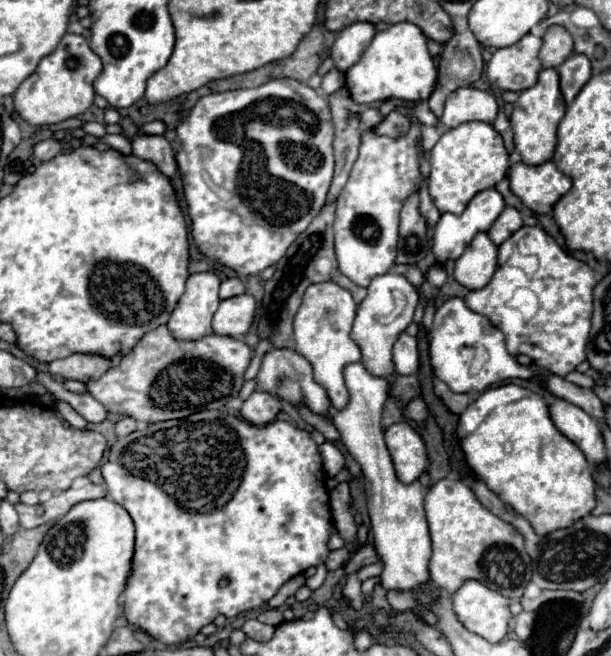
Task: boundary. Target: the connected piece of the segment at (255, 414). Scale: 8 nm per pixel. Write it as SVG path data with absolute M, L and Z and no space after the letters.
M254 391L242 405L240 409L240 415L254 423L254 425L266 425L270 421L276 419L278 411L280 411L280 401L278 397L272 397L270 393L264 393L264 391Z

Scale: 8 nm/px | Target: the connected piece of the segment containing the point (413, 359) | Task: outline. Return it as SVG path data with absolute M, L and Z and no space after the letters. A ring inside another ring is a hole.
M400 333L396 345L392 347L392 363L396 373L400 375L412 375L418 371L416 337L410 337L408 333Z

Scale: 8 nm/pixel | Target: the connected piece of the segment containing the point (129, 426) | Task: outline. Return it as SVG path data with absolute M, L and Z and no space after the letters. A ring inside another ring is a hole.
M122 417L118 423L116 423L116 435L118 437L124 437L128 433L132 433L136 429L136 419L132 417Z

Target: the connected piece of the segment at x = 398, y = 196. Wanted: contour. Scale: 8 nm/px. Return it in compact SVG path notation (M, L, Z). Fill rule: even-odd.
M410 123L408 133L396 139L376 135L374 129L362 131L358 161L354 163L350 179L336 203L334 225L338 269L360 287L368 287L374 277L388 273L388 269L394 265L398 243L398 215L404 201L420 187L422 181L418 169L418 141L418 123Z

